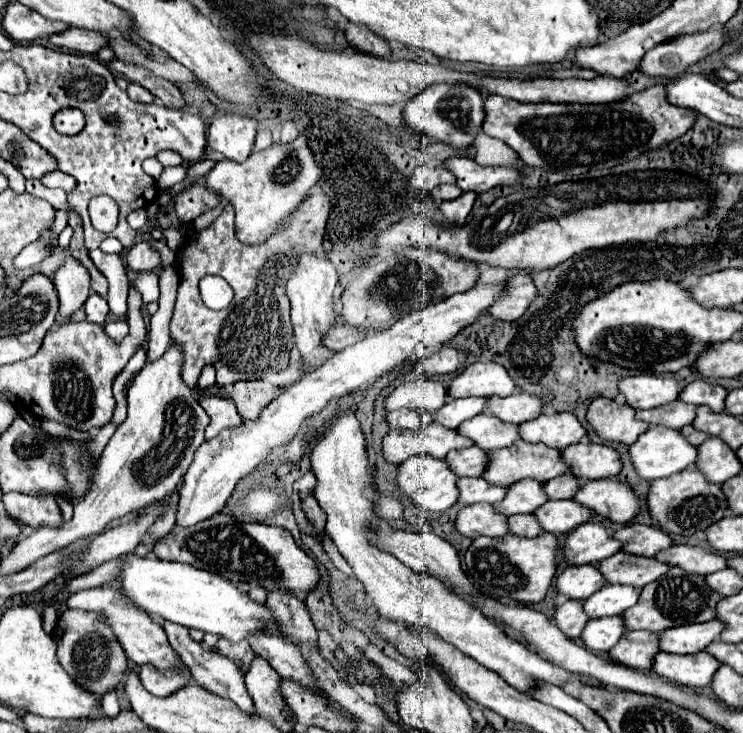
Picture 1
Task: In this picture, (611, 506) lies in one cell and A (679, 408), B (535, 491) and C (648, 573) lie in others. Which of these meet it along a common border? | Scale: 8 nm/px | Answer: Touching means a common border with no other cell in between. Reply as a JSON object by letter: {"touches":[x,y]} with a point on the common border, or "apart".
{"A":"apart","B":"apart","C":"apart"}

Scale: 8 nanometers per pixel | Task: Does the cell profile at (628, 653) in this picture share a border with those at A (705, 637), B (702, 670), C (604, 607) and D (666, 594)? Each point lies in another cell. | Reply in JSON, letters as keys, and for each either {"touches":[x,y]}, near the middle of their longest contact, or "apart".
{"A":{"touches":[658,642]},"B":{"touches":[651,660]},"C":"apart","D":{"touches":[643,630]}}

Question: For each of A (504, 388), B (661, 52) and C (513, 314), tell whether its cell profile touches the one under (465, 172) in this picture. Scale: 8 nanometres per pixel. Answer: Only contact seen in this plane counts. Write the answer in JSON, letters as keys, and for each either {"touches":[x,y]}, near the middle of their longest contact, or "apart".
{"A":"apart","B":"apart","C":"apart"}

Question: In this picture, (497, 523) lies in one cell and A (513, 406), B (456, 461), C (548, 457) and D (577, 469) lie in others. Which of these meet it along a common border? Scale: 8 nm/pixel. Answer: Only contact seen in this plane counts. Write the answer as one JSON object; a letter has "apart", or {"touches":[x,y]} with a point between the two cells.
{"A":"apart","B":"apart","C":"apart","D":"apart"}

